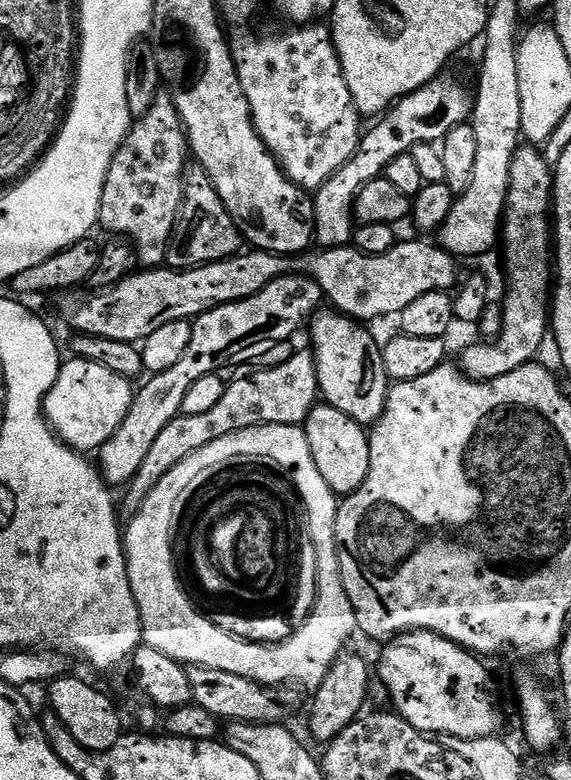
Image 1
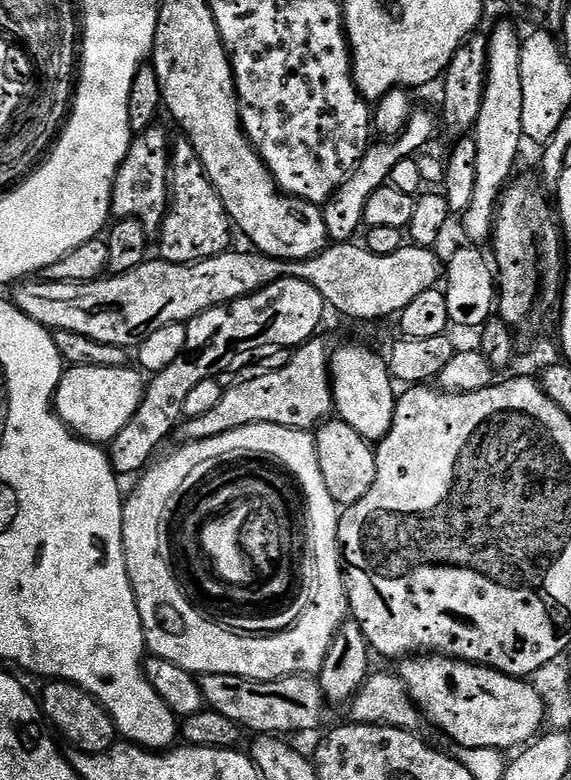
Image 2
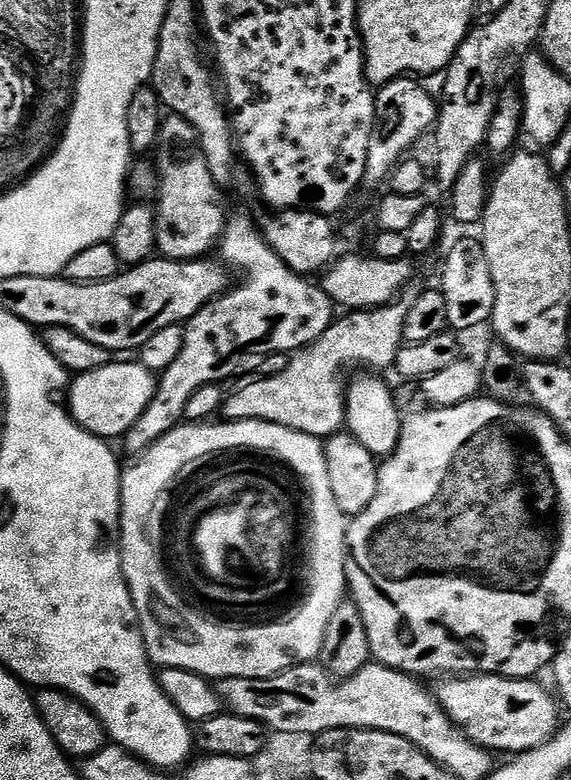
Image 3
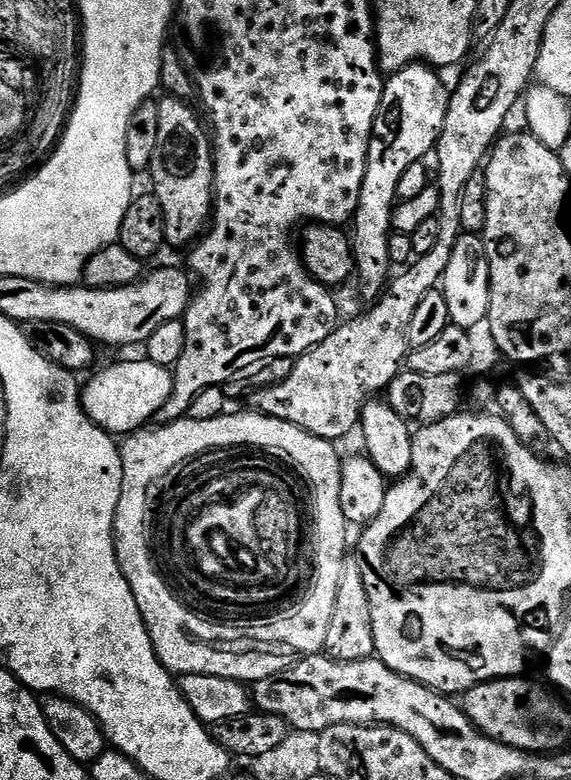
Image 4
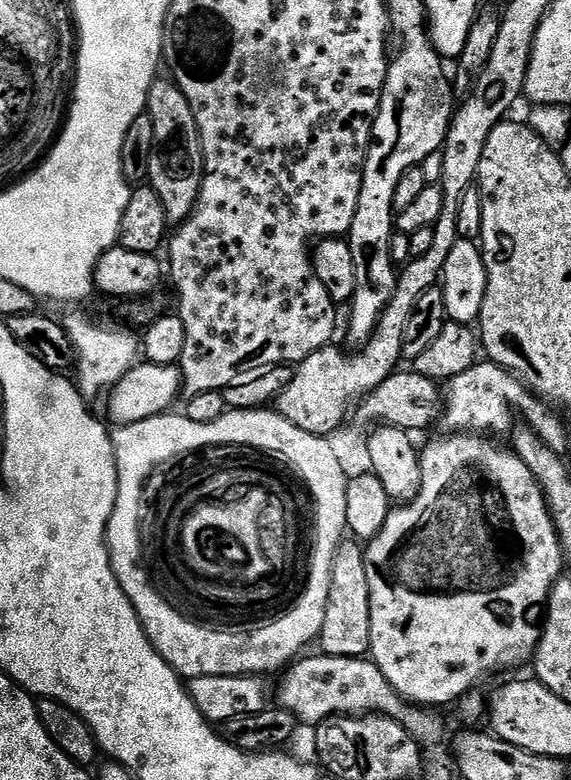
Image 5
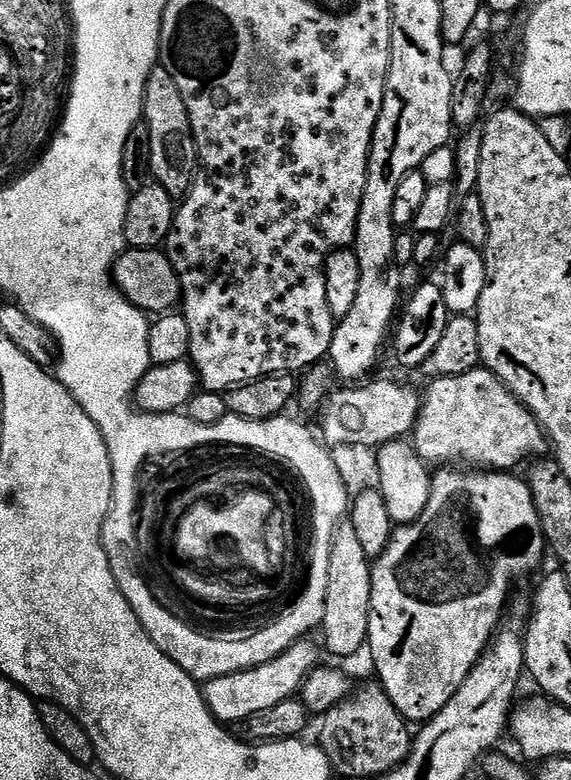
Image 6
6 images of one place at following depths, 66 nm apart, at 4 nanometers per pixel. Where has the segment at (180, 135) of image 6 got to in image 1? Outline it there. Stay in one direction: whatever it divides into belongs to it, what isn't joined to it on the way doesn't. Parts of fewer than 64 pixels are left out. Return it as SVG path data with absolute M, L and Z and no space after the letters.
M192 162L183 178L184 201L168 240L167 267L177 270L198 268L201 264L213 264L227 256L237 255L242 248L240 230L230 218L226 206L222 206L222 198L218 198L214 182L210 182L210 174L206 174L200 164Z

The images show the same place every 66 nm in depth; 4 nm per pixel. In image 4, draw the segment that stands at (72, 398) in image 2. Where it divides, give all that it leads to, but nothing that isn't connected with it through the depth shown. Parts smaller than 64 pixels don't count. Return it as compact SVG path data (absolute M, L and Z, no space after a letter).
M120 360L109 368L104 368L92 381L82 388L84 413L104 432L123 438L140 431L157 417L160 407L168 401L172 393L172 372L158 366L153 360Z

